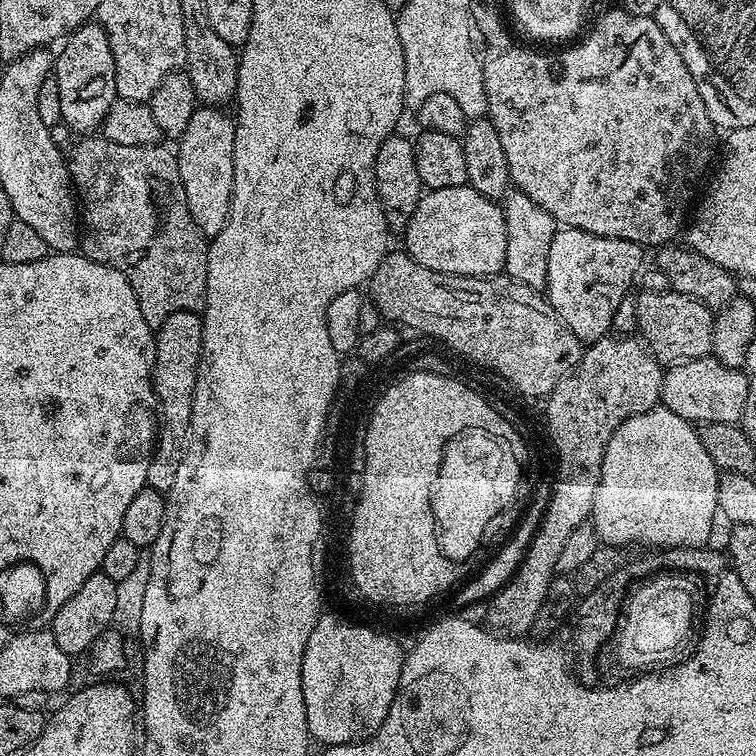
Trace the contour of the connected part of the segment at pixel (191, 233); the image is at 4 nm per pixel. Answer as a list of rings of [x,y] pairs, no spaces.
[[[88,134],[75,141],[72,156],[67,157],[68,175],[78,197],[82,213],[80,248],[94,262],[118,270],[130,282],[142,306],[142,318],[153,328],[159,328],[175,312],[203,313],[206,302],[206,266],[209,241],[190,218],[186,206],[186,190],[182,190],[182,174],[178,174],[176,153],[163,143],[150,146],[121,146],[110,142],[103,134]]]

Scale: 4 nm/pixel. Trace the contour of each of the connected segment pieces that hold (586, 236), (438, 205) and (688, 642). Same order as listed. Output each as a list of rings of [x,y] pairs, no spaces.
[[[557,227],[554,242],[550,242],[550,258],[546,258],[546,299],[560,315],[564,325],[581,342],[600,340],[612,332],[614,310],[618,310],[618,302],[633,291],[632,283],[644,260],[644,252],[645,249],[634,242],[606,238],[577,228]]]
[[[467,184],[425,191],[414,214],[410,214],[410,222],[404,228],[402,239],[403,251],[422,266],[435,272],[445,272],[451,276],[499,276],[504,272],[506,262],[504,209],[497,201],[478,194],[478,190],[469,188]]]
[[[657,565],[651,572],[634,575],[620,591],[611,631],[600,640],[592,658],[595,688],[614,688],[625,682],[687,661],[702,639],[709,585],[697,573],[682,567]]]

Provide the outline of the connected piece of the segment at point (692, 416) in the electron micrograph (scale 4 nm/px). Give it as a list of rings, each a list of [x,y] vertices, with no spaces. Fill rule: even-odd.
[[[709,354],[702,358],[684,360],[664,368],[664,381],[660,391],[660,404],[674,410],[678,418],[693,425],[710,422],[737,423],[746,410],[749,373],[740,368],[727,368],[721,360]]]

